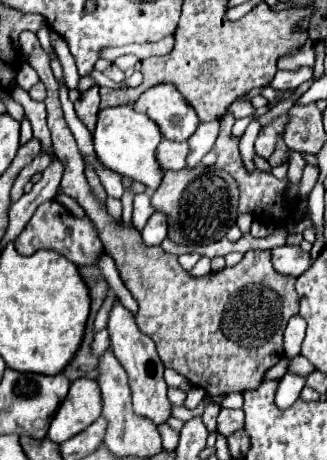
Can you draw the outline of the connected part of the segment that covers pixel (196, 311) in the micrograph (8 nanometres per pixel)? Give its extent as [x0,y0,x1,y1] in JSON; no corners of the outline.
[20,32,300,398]

